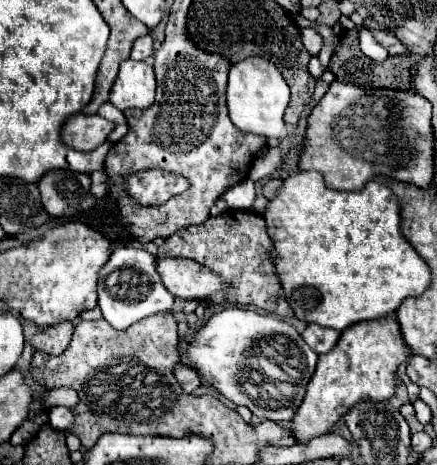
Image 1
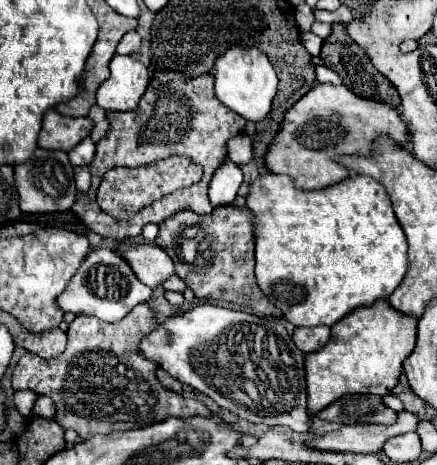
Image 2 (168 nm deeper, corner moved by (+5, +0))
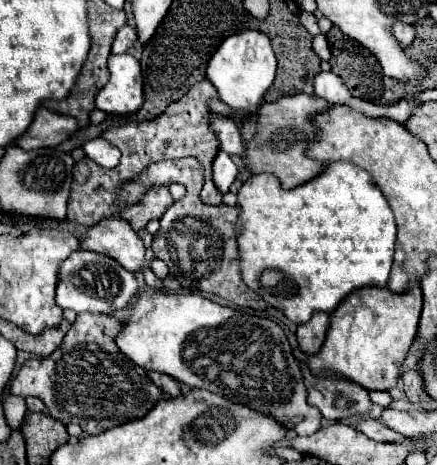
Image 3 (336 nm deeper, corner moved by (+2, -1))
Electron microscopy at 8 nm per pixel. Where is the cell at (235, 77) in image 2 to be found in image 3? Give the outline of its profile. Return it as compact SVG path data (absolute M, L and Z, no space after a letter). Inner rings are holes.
M240 31L226 37L206 67L206 79L216 87L218 99L240 111L256 111L262 103L262 95L274 81L276 57L270 39L262 31Z

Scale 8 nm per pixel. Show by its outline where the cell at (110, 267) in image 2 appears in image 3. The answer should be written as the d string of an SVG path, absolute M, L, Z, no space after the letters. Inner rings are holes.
M74 251L68 259L60 263L58 285L56 285L56 305L62 309L72 309L76 313L112 313L130 303L138 293L138 285L132 273L128 273L112 257L92 253L92 251Z

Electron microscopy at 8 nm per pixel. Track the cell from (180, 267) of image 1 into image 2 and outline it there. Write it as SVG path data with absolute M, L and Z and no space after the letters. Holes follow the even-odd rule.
M119 244L117 250L129 260L137 278L149 288L163 286L165 280L175 276L175 264L167 252L161 252L155 244Z

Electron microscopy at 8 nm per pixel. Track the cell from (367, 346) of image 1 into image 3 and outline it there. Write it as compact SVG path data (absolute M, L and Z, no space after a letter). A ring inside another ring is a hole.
M412 281L406 293L392 293L386 287L356 289L332 311L330 327L320 353L306 357L298 351L298 359L308 361L316 373L320 373L320 369L336 369L336 373L354 379L364 389L388 391L400 377L402 361L416 335L420 311L420 281Z

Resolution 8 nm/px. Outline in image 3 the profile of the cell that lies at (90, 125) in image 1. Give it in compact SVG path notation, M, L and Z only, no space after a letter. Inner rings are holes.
M38 107L28 131L22 133L12 145L26 151L40 149L40 147L56 147L58 143L68 139L76 129L78 125L70 117L56 115L46 107Z

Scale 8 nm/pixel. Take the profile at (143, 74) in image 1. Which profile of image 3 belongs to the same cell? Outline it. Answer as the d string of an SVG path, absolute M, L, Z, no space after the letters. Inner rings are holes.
M124 53L108 57L110 81L96 95L96 107L108 115L128 115L142 107L142 71L140 63Z

